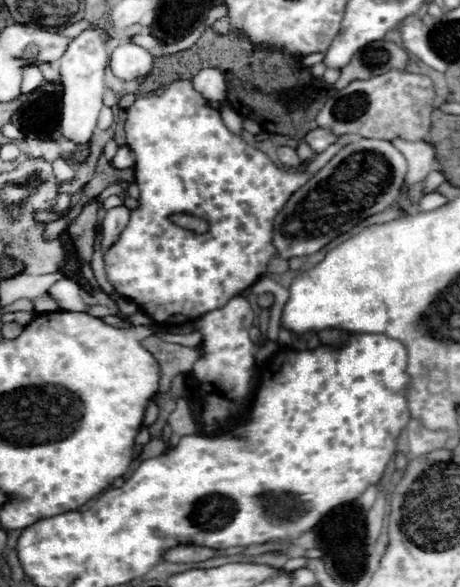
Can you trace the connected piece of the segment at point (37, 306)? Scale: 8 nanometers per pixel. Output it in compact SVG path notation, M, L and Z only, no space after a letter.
M46 293L34 301L34 311L36 311L36 313L50 313L50 311L56 311L56 309L60 309L60 307L58 307L56 301L54 301L52 297L48 297Z

